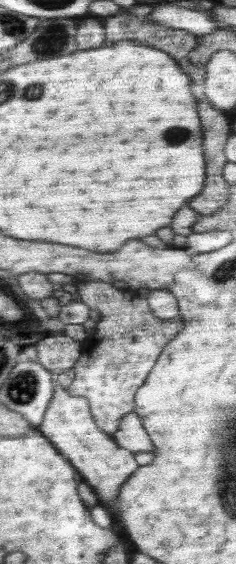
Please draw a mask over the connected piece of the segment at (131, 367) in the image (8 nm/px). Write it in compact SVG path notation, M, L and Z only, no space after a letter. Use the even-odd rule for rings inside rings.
M93 280L89 283L79 284L78 292L81 302L84 302L92 311L98 312L96 329L89 338L81 342L81 355L75 362L75 379L67 391L74 396L81 396L89 400L89 410L93 415L95 424L106 434L113 434L119 429L121 419L135 409L134 395L137 388L145 382L155 362L164 348L184 329L180 316L171 320L161 320L153 317L147 299L141 298L133 289L115 288L109 282Z

